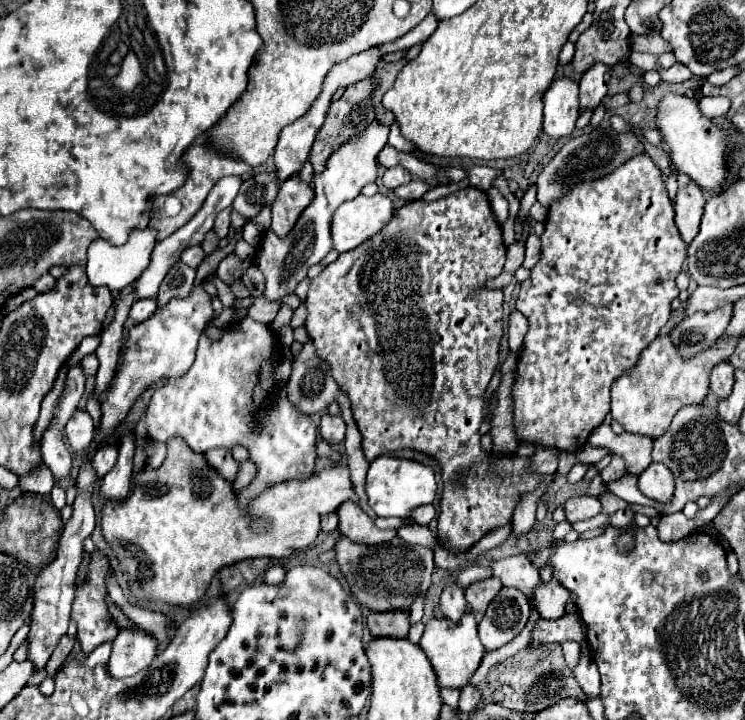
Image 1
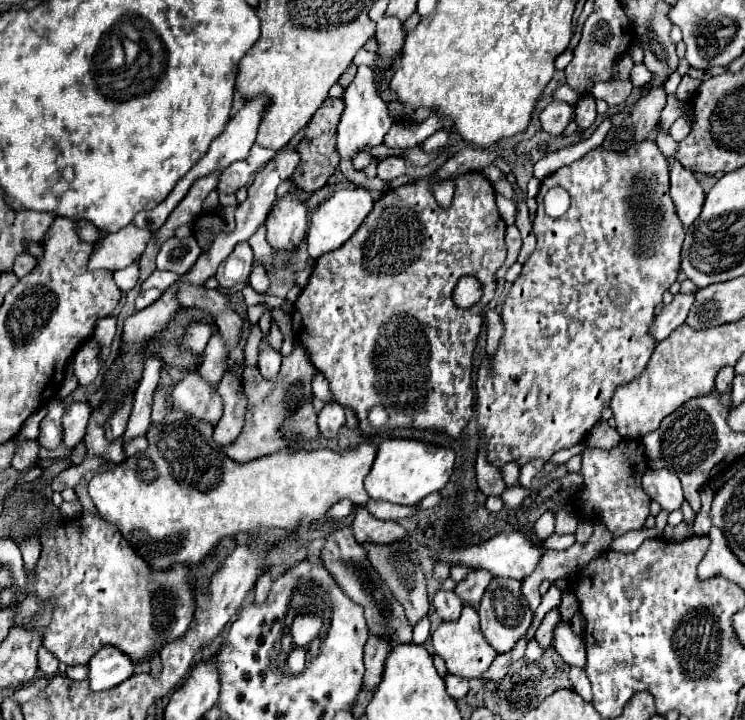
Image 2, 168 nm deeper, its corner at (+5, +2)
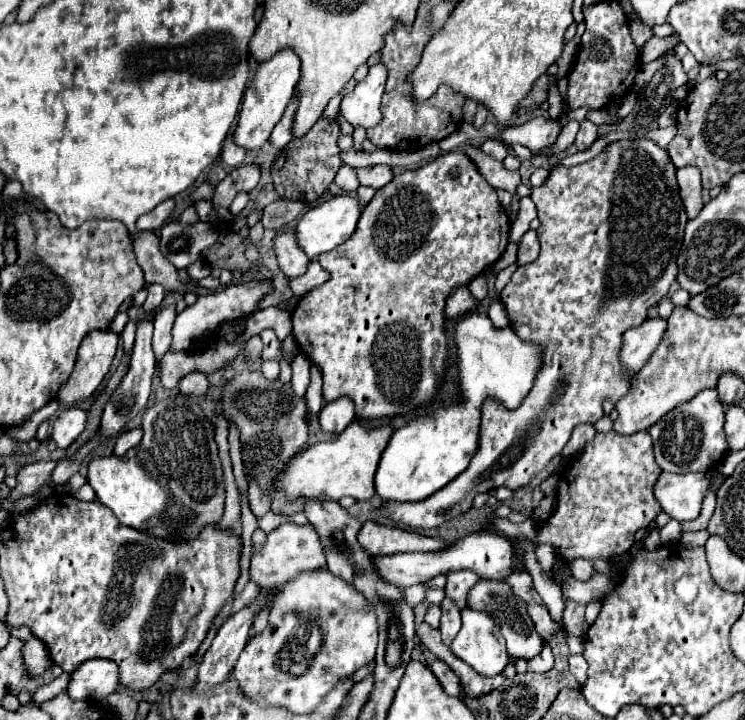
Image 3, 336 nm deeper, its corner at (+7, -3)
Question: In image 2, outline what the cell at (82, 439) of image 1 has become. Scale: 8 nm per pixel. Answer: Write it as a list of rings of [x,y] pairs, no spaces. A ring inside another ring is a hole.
[[[72,402],[66,406],[66,412],[62,416],[62,442],[68,448],[74,448],[76,444],[82,442],[86,434],[86,424],[90,418],[90,406],[86,402]]]

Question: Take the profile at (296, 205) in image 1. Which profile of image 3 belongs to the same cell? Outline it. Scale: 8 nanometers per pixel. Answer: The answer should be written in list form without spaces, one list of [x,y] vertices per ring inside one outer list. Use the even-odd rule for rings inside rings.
[[[286,229],[282,233],[276,233],[272,245],[274,245],[274,253],[278,257],[278,265],[288,279],[298,277],[306,271],[306,265],[310,259],[300,249],[300,245],[296,245],[296,231],[294,229]]]

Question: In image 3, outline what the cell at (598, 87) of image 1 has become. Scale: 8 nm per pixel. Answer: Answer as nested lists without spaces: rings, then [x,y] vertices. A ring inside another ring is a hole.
[[[584,119],[584,121],[580,123],[580,131],[578,131],[578,135],[576,135],[574,145],[576,145],[580,151],[584,151],[584,149],[588,149],[594,141],[596,141],[596,125],[594,125],[592,121]]]

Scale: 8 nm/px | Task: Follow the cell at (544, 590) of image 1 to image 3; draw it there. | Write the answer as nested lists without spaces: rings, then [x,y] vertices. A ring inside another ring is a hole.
[[[544,643],[544,649],[540,651],[540,655],[532,657],[528,661],[528,671],[534,671],[534,673],[544,673],[544,671],[550,671],[554,667],[554,657],[552,657],[552,651],[550,651],[550,645]]]

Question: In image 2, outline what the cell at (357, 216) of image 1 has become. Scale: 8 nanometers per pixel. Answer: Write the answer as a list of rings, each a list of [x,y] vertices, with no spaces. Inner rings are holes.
[[[340,188],[332,192],[332,196],[326,202],[322,202],[310,218],[310,228],[306,234],[306,246],[308,246],[310,258],[316,260],[320,254],[326,254],[342,246],[358,230],[358,226],[370,214],[372,206],[374,206],[374,200],[370,192],[364,188]]]

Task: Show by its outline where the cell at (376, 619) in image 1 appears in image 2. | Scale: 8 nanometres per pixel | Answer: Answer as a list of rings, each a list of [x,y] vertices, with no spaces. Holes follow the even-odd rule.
[[[370,636],[370,640],[366,642],[366,652],[364,652],[366,672],[364,672],[364,680],[362,680],[362,690],[374,690],[380,684],[382,672],[384,672],[384,662],[390,652],[388,648],[390,648],[390,642],[384,638]]]

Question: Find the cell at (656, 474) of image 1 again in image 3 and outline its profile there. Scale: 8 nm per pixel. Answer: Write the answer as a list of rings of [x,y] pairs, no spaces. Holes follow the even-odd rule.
[[[660,473],[654,485],[654,497],[676,521],[692,521],[700,513],[704,493],[708,489],[712,473]]]

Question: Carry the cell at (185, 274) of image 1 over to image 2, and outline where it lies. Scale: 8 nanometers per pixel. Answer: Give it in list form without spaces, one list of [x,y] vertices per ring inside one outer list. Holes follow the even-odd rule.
[[[172,236],[162,244],[156,258],[156,266],[158,270],[174,270],[184,274],[192,268],[192,264],[198,260],[200,254],[202,254],[202,248],[194,236],[188,236],[188,238]]]

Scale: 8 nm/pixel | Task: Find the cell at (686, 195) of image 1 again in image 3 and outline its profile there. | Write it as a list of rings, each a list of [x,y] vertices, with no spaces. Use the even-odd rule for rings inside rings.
[[[680,167],[678,173],[678,185],[680,185],[680,199],[684,203],[688,219],[694,219],[704,203],[702,203],[702,185],[700,185],[700,171],[696,167]]]

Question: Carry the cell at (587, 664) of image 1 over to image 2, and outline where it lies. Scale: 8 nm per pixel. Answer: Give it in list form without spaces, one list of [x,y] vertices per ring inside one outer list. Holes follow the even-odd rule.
[[[562,618],[558,620],[558,624],[554,628],[552,646],[564,658],[566,664],[570,664],[570,666],[584,666],[584,662],[586,662],[586,644],[584,644],[582,636],[574,634],[570,624],[564,622]]]

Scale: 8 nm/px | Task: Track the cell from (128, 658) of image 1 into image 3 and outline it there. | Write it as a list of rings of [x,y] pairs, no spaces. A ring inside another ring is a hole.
[[[92,659],[84,661],[74,673],[68,685],[68,695],[72,699],[86,699],[86,701],[100,701],[116,693],[120,687],[118,669],[112,661]]]

